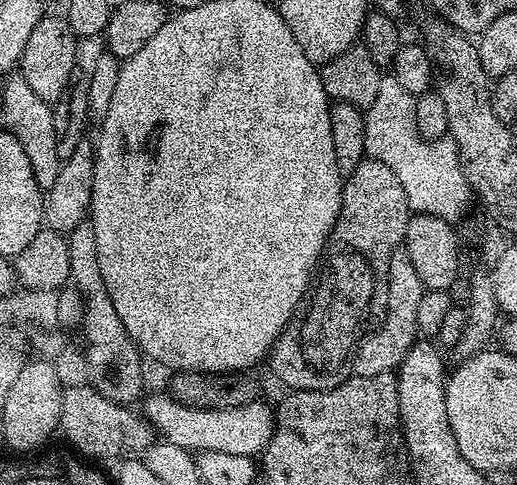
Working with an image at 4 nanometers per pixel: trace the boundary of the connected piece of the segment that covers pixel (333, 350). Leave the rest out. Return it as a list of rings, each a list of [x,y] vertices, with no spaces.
[[[364,159],[342,182],[340,215],[322,249],[322,256],[310,278],[310,286],[282,334],[274,341],[268,354],[270,369],[290,391],[320,391],[344,383],[351,368],[351,357],[359,341],[381,325],[388,307],[388,263],[390,254],[406,240],[406,228],[412,210],[400,187],[400,179],[384,167],[384,163]]]

